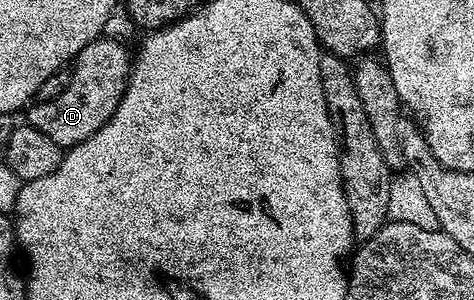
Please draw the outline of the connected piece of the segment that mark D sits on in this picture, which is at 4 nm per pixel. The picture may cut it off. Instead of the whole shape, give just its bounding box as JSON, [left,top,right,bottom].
[25,38,133,150]

